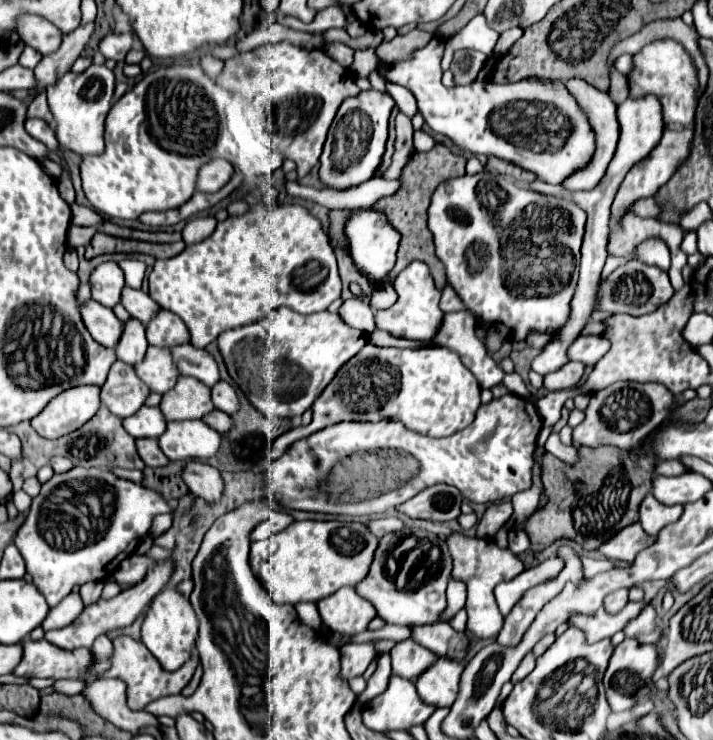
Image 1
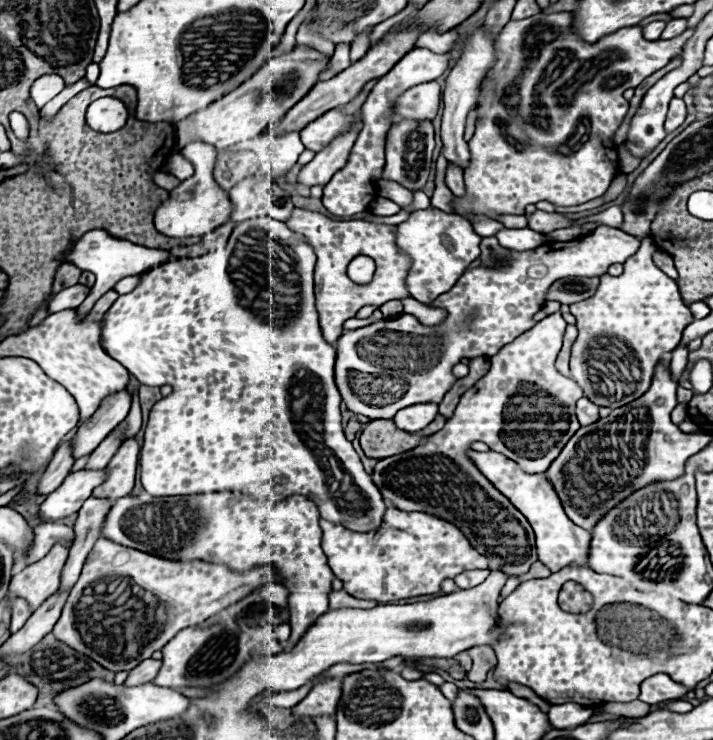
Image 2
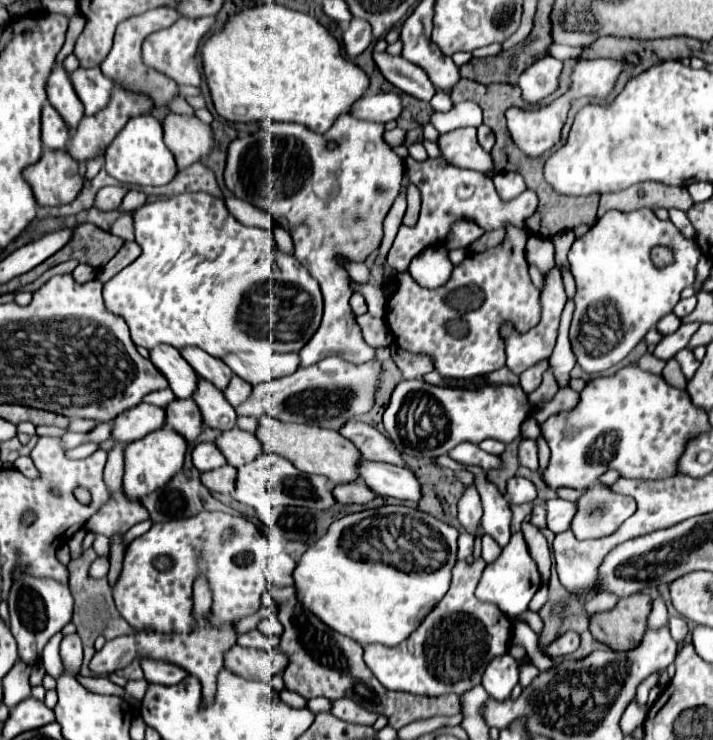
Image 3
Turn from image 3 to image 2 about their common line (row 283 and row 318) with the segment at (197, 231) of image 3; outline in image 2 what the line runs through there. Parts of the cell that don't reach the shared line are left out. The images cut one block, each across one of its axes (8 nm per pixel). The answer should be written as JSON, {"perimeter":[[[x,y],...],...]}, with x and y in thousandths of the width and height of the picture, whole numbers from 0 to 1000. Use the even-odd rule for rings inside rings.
{"perimeter":[[[356,295],[348,300],[331,303],[320,330],[314,338],[292,341],[281,349],[252,349],[244,354],[233,354],[202,370],[188,395],[168,400],[157,416],[149,422],[146,441],[146,468],[149,476],[180,497],[199,519],[205,522],[230,522],[241,519],[244,530],[236,538],[227,538],[210,554],[213,568],[208,568],[199,622],[196,622],[196,649],[202,662],[210,670],[261,670],[261,668],[289,668],[289,665],[334,665],[356,676],[373,678],[396,678],[404,670],[424,668],[435,670],[449,689],[449,697],[460,705],[480,708],[496,719],[519,719],[530,716],[539,703],[541,681],[536,676],[533,662],[522,654],[519,643],[511,638],[502,614],[494,605],[494,597],[485,595],[482,578],[477,570],[477,530],[468,522],[468,486],[471,473],[452,457],[452,446],[446,441],[446,424],[440,416],[440,354],[443,346],[435,332],[429,332],[421,316],[412,316],[401,308],[398,300],[381,295]]]}

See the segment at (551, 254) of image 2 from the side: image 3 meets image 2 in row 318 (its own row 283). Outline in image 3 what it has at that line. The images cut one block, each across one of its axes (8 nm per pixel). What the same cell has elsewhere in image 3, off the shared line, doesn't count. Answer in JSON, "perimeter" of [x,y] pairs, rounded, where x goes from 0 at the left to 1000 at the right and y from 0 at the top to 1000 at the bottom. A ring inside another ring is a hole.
{"perimeter":[[[718,303],[710,305],[707,324],[673,343],[654,346],[642,359],[637,359],[631,378],[614,389],[592,389],[586,386],[575,368],[553,368],[544,365],[539,373],[550,376],[553,392],[541,405],[541,424],[539,432],[553,451],[555,459],[567,459],[567,473],[578,478],[597,478],[609,486],[612,503],[623,511],[662,511],[679,508],[690,500],[707,495],[707,457],[701,454],[704,438],[715,435],[727,449],[741,449],[755,438],[755,389],[746,384],[741,370],[741,357],[735,346],[735,332],[741,324],[741,314],[735,308],[724,308]]]}

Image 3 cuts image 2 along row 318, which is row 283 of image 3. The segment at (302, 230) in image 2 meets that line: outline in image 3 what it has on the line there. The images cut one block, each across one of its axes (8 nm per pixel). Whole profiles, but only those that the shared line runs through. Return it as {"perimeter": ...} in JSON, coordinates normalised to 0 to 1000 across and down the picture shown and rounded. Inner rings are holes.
{"perimeter":[[[477,154],[477,157],[471,159],[471,165],[468,165],[468,173],[463,173],[463,176],[454,178],[454,181],[443,181],[443,178],[438,178],[435,173],[424,170],[424,168],[401,168],[401,165],[396,165],[396,168],[387,168],[387,165],[384,165],[384,168],[379,168],[379,173],[381,173],[381,176],[367,176],[367,178],[362,178],[359,184],[348,186],[348,189],[331,186],[331,189],[323,195],[314,243],[317,243],[320,257],[325,257],[325,262],[328,262],[331,268],[345,270],[345,273],[351,273],[351,276],[373,284],[396,308],[401,308],[401,311],[410,316],[410,322],[412,322],[412,346],[435,365],[435,370],[446,378],[446,384],[449,384],[449,389],[452,389],[452,400],[454,400],[454,430],[452,430],[452,438],[449,438],[449,443],[443,446],[443,451],[435,457],[435,462],[418,476],[418,478],[421,478],[421,486],[424,486],[421,495],[426,495],[426,497],[429,497],[429,495],[438,495],[438,492],[443,492],[446,486],[452,486],[452,484],[457,484],[457,481],[466,481],[466,478],[477,481],[477,484],[485,486],[485,489],[494,489],[494,492],[511,492],[511,489],[527,486],[527,473],[511,462],[508,449],[505,449],[505,441],[496,435],[496,424],[494,424],[491,411],[488,411],[488,405],[491,405],[491,400],[494,400],[494,392],[491,392],[491,386],[488,386],[488,368],[482,365],[482,359],[477,359],[477,357],[468,351],[468,346],[471,346],[471,343],[480,343],[480,346],[491,349],[491,351],[513,354],[513,351],[519,349],[519,343],[533,332],[533,327],[536,327],[536,292],[541,292],[541,286],[547,284],[553,268],[555,268],[558,259],[561,259],[567,219],[564,219],[564,214],[558,214],[558,211],[547,203],[547,197],[539,192],[539,186],[536,186],[539,170],[536,170],[536,168],[508,165],[508,162],[494,159],[491,154]],[[460,189],[471,189],[471,192],[474,192],[474,200],[471,200],[471,203],[457,203],[457,192],[460,192]]]}

